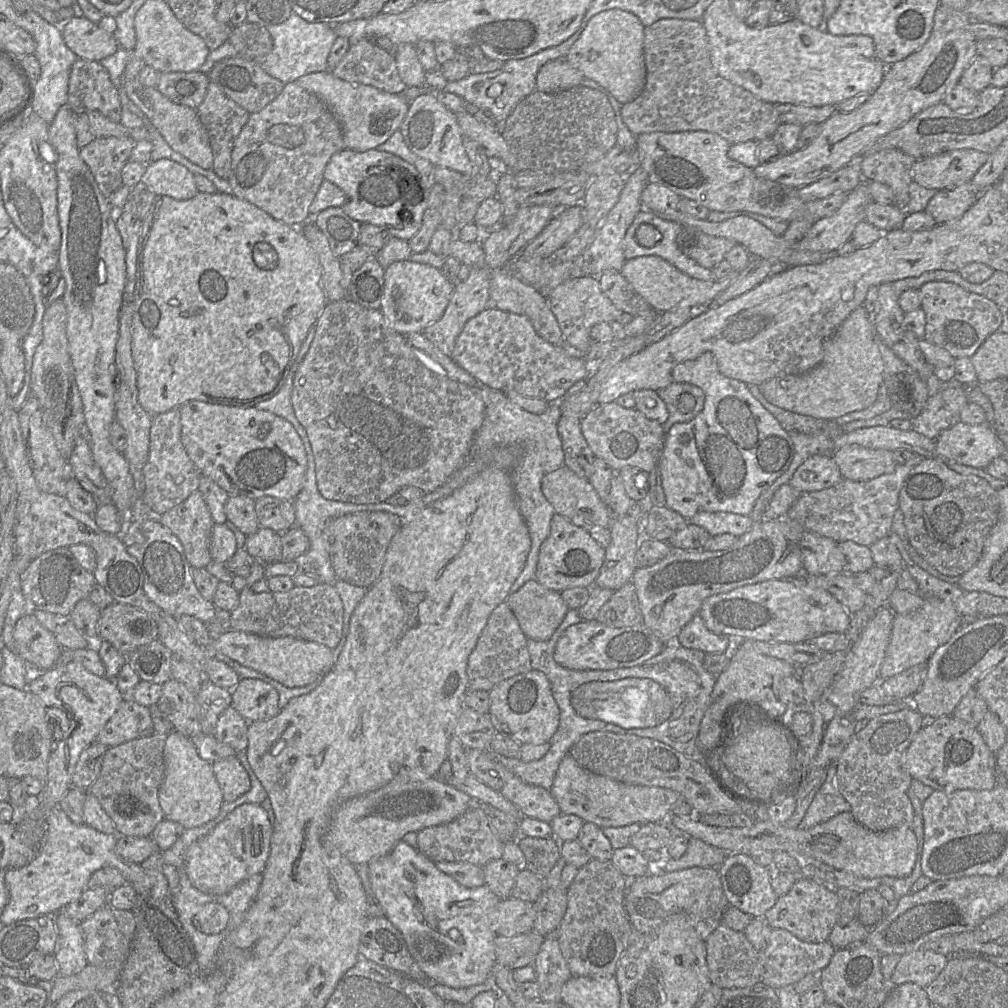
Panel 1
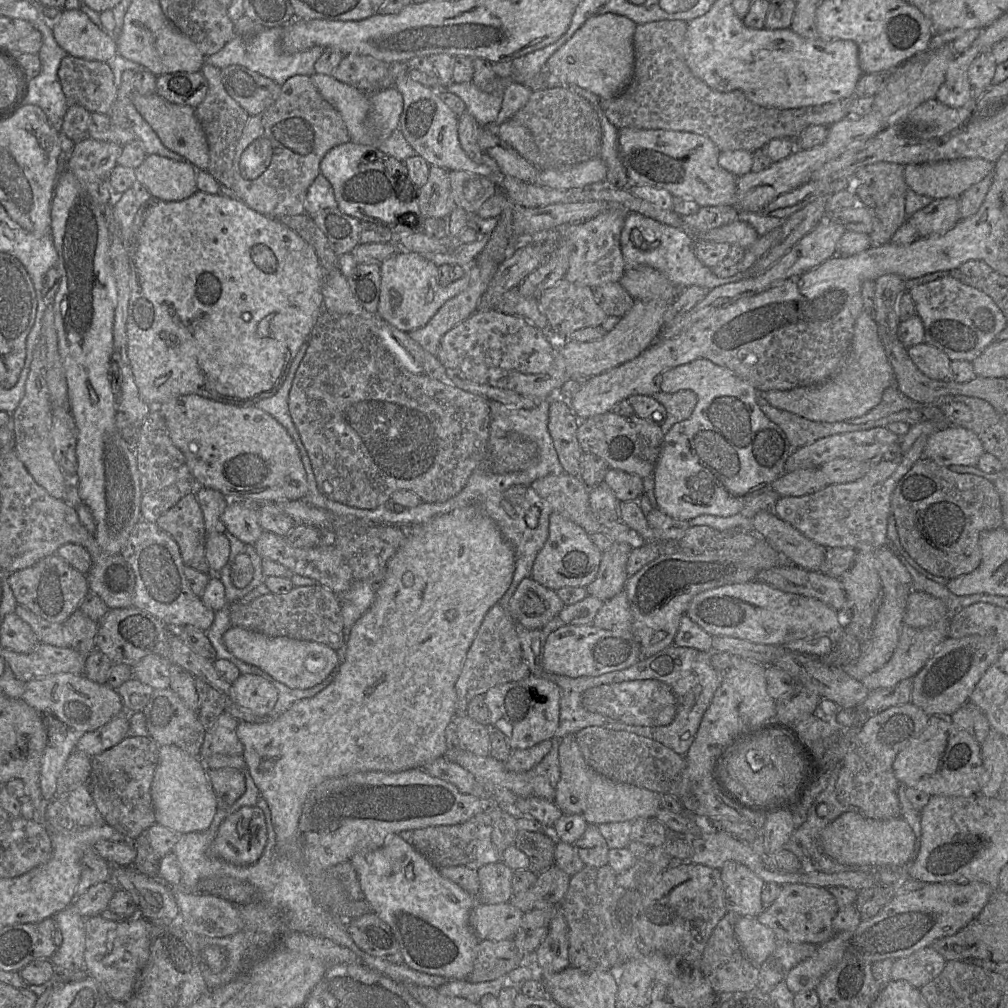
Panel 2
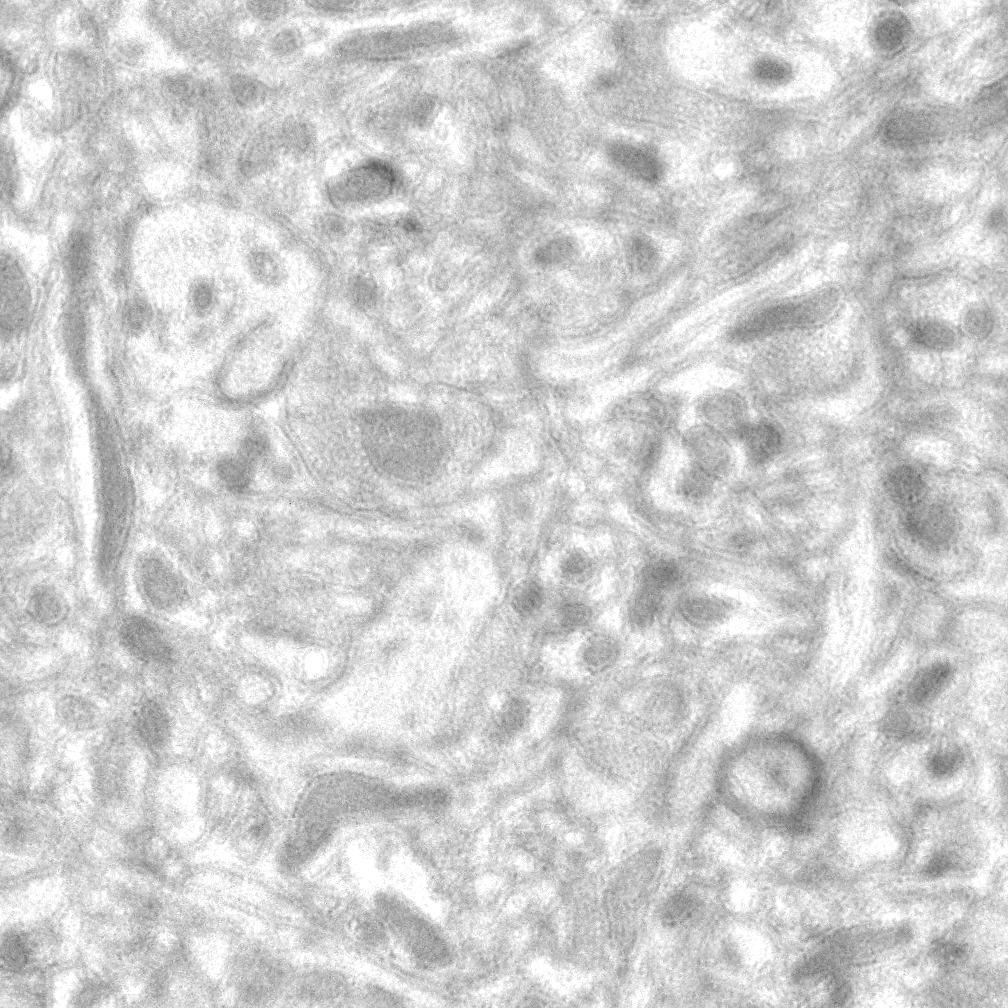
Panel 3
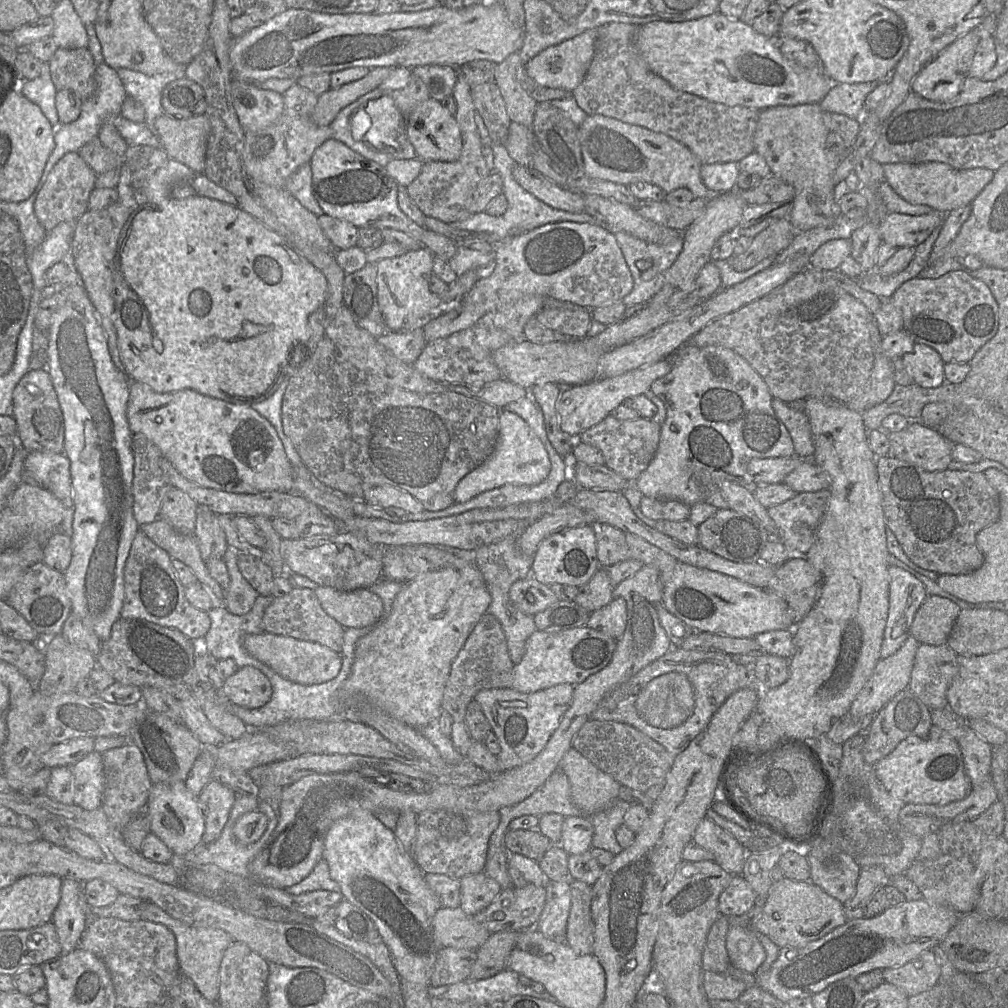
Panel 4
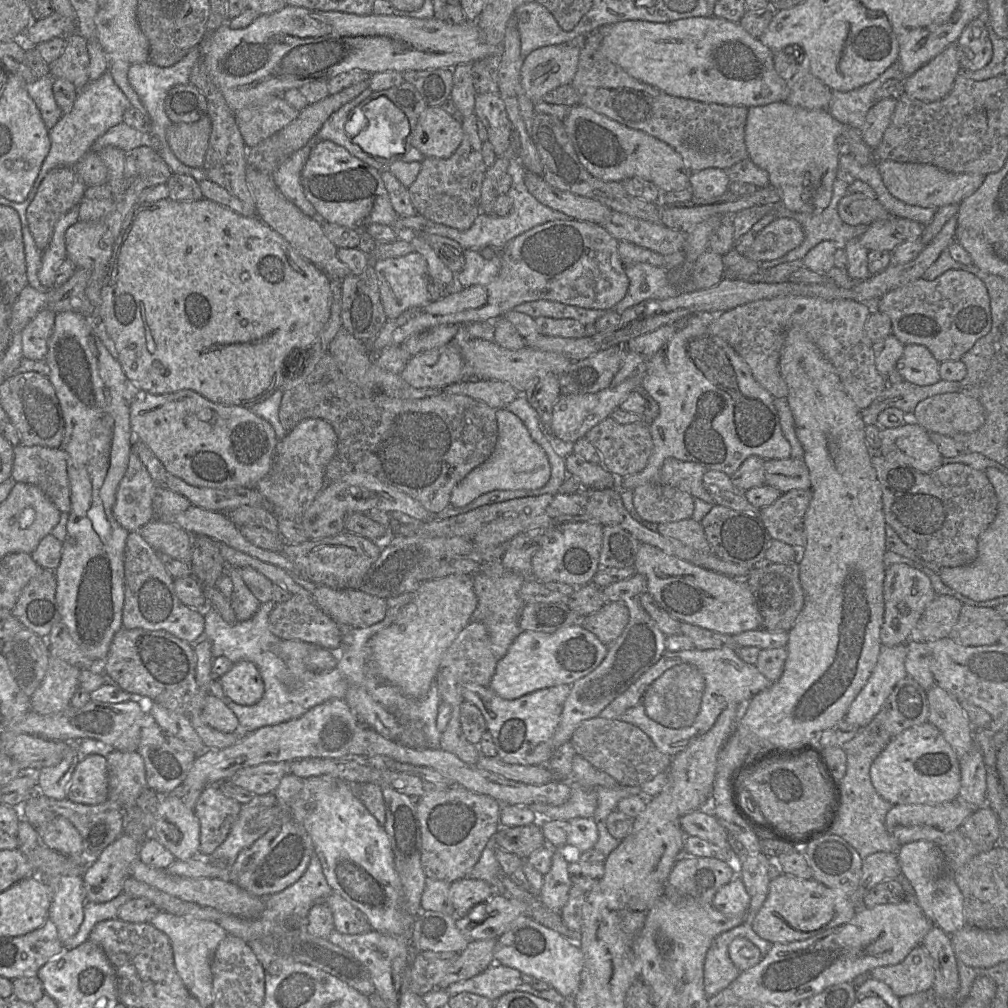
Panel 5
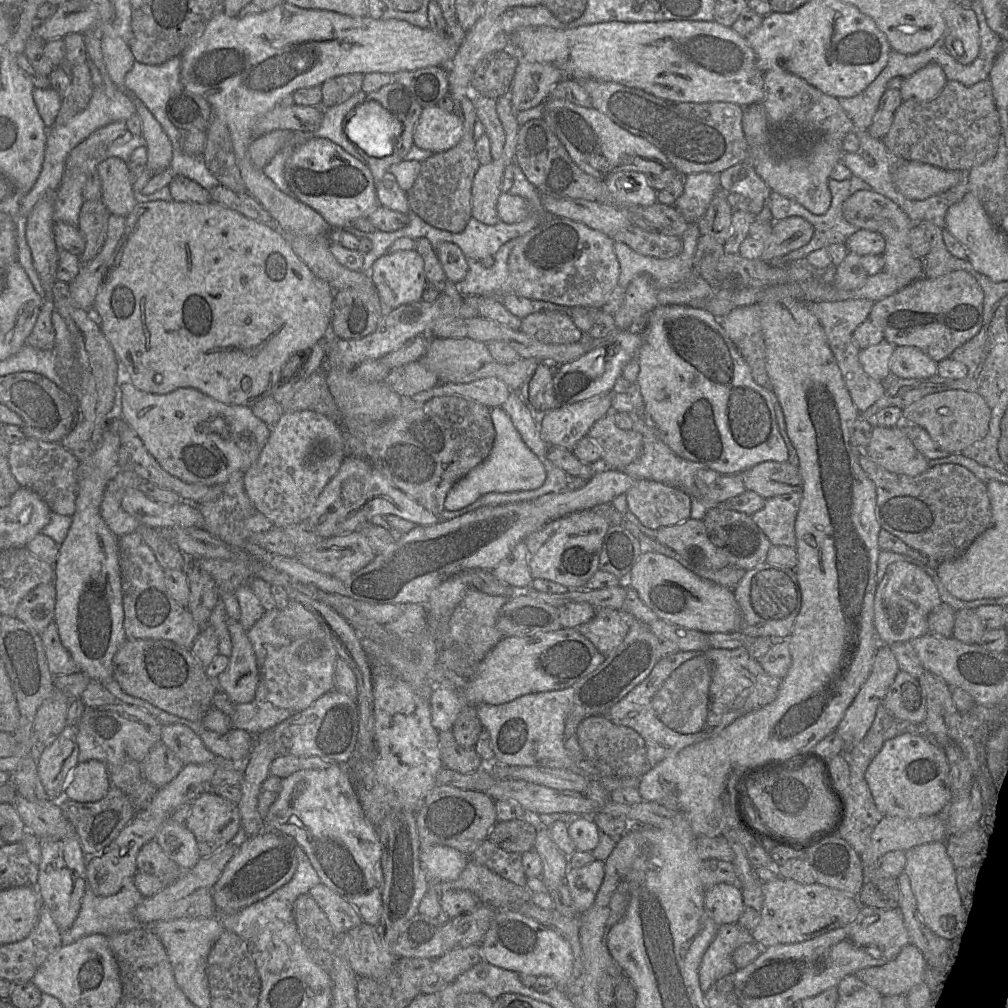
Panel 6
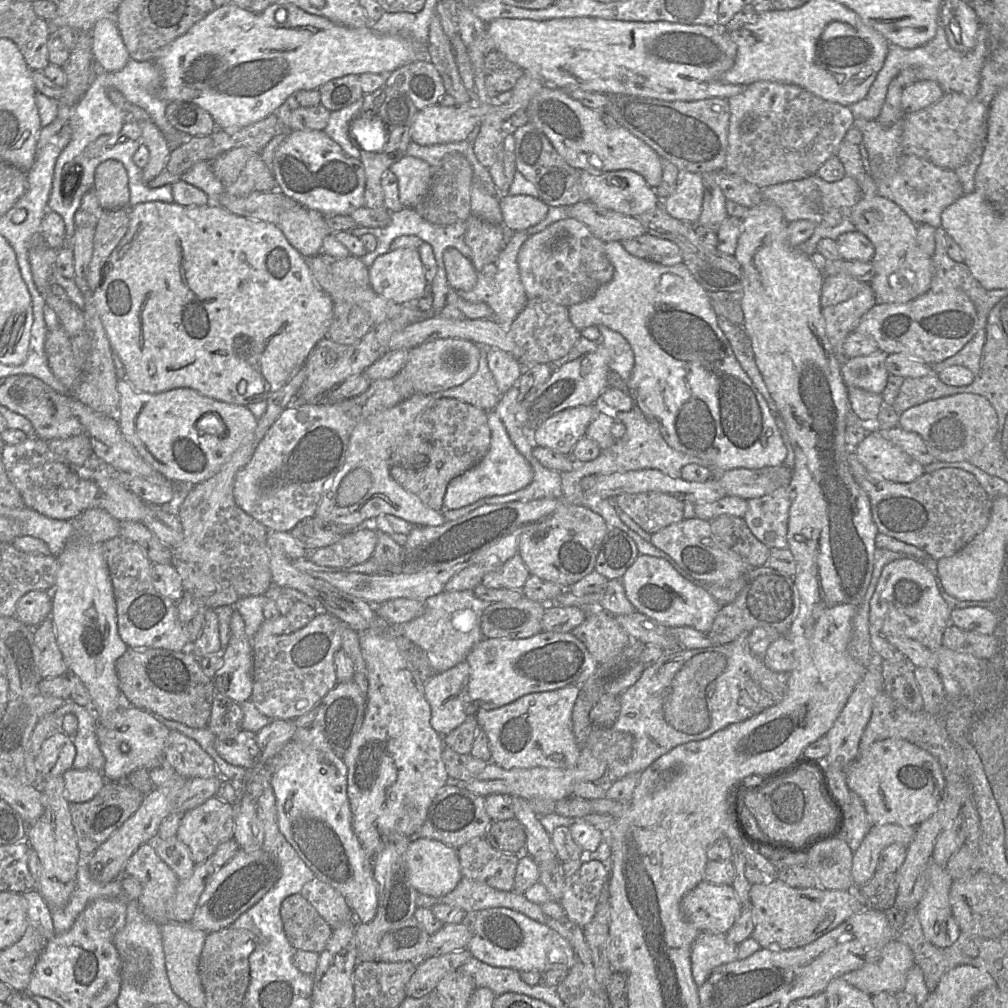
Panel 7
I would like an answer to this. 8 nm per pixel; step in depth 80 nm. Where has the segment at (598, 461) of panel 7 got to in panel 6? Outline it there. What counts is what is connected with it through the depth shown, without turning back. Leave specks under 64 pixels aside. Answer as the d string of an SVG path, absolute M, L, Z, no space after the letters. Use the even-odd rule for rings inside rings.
M636 412L629 413L632 415L632 430L640 433L643 437L643 450L641 455L632 463L627 465L623 472L643 480L654 480L657 482L673 485L688 493L691 497L699 497L699 490L695 483L695 474L699 469L707 468L705 465L683 459L676 455L659 437L658 433L648 426L639 414Z

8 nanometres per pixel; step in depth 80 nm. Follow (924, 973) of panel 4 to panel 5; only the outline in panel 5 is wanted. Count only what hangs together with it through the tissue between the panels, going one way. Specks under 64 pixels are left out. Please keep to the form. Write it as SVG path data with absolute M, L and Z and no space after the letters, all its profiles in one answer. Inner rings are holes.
M918 945L898 964L872 969L870 977L888 985L901 998L931 990L934 981L933 960L927 950Z

